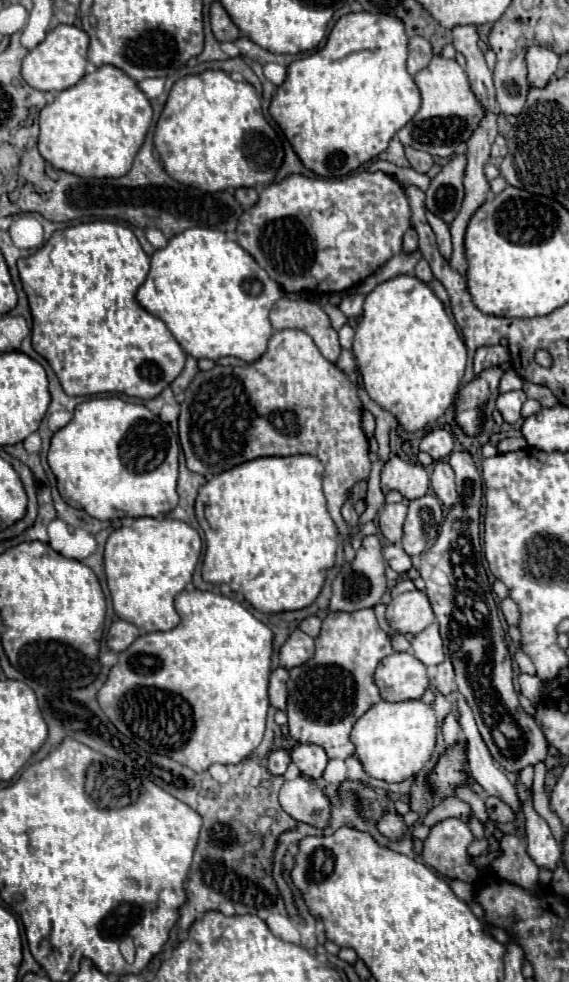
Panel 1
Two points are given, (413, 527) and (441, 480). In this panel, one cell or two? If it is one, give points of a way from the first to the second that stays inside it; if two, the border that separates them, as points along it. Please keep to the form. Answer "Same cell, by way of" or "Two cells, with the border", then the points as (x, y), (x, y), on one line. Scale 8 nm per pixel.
Two cells, with the border (430, 492), (435, 493), (435, 495), (441, 500), (444, 512), (446, 512)

